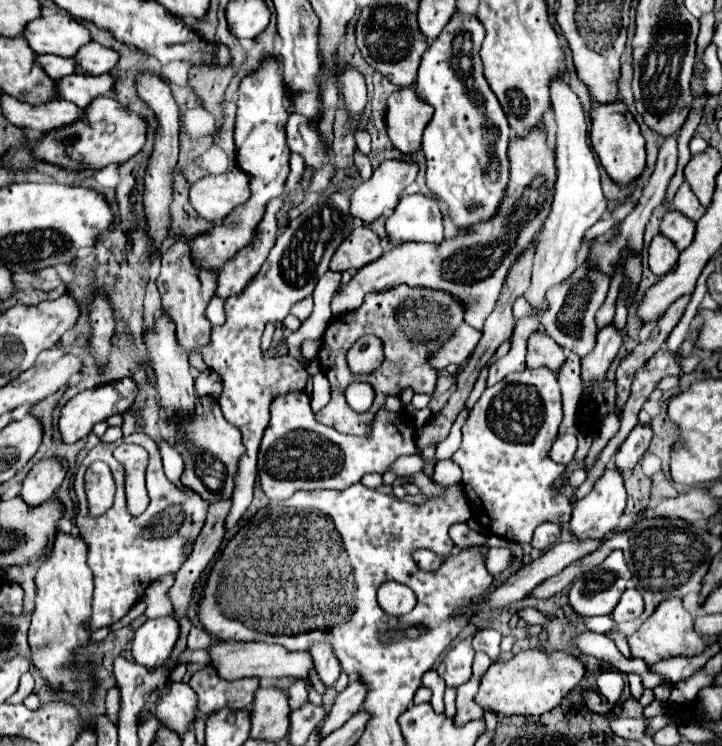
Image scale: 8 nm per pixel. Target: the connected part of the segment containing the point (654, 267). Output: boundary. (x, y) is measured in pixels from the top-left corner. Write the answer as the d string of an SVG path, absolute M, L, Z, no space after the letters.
M661 232L651 240L649 246L649 268L655 276L665 276L675 260L679 258L679 250L671 244L671 240L667 240L667 236L663 236Z

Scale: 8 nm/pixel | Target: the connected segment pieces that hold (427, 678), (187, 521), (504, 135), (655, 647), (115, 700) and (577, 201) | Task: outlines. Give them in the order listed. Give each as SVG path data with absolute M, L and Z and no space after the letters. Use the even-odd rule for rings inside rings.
M429 670L425 676L423 676L423 686L429 688L433 692L433 698L431 698L431 706L435 708L435 712L443 712L445 706L443 706L443 692L445 692L445 682L437 676L435 670Z
M131 434L131 436L125 436L123 442L139 444L149 452L147 486L151 486L151 502L149 502L149 508L141 516L133 518L125 510L125 496L121 490L121 466L113 458L113 450L117 448L117 442L97 444L87 454L87 458L83 460L83 464L79 466L75 474L75 494L79 500L79 514L77 514L75 524L87 544L87 564L93 570L93 578L95 578L93 616L91 616L93 630L111 626L113 622L123 618L127 610L135 602L141 600L143 592L155 578L169 572L177 572L181 568L181 564L185 562L183 546L197 538L205 520L205 512L207 512L207 504L195 492L191 490L183 492L165 478L163 466L161 466L161 454L149 436ZM95 460L105 462L111 468L111 474L117 486L113 506L99 516L89 514L89 502L85 496L85 472ZM165 510L167 510L167 522L161 522Z
M457 12L453 25L447 25L423 54L415 82L417 96L435 108L423 132L421 146L427 158L427 186L449 206L457 228L469 228L475 222L489 220L509 182L507 144L511 128L497 96L483 76L479 56L483 36L485 28L475 14L465 16Z
M679 598L661 602L657 606L657 610L641 624L641 628L627 640L631 646L631 656L641 656L649 666L655 662L661 662L661 660L669 660L675 654L695 656L695 654L703 652L703 648L705 648L705 640L699 634L695 634L693 616L683 608Z
M111 688L109 690L109 694L107 694L107 712L105 712L105 716L113 722L113 724L117 724L117 716L119 716L119 708L121 708L121 700L119 700L119 690L117 688Z
M565 80L551 82L551 102L557 120L557 148L555 148L555 198L541 232L535 236L535 258L533 258L533 278L531 288L525 298L535 308L543 308L543 300L549 288L561 284L575 270L575 252L579 250L583 232L591 228L607 210L607 200L601 192L599 170L595 156L587 144L587 124L579 104L579 98L569 88Z

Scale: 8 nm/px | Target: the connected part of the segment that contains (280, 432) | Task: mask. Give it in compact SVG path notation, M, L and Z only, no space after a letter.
M305 392L277 396L271 406L271 422L259 448L261 488L271 500L287 500L299 490L345 490L361 482L365 474L385 474L399 456L417 454L413 420L405 414L379 410L369 436L339 434L315 420Z

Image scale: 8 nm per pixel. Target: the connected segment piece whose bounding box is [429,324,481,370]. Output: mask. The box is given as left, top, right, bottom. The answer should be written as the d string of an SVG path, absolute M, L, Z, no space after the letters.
M461 324L449 342L445 342L445 346L429 358L431 366L437 370L443 370L447 364L463 364L477 348L481 340L481 332L477 332L475 328L471 328L469 324Z

